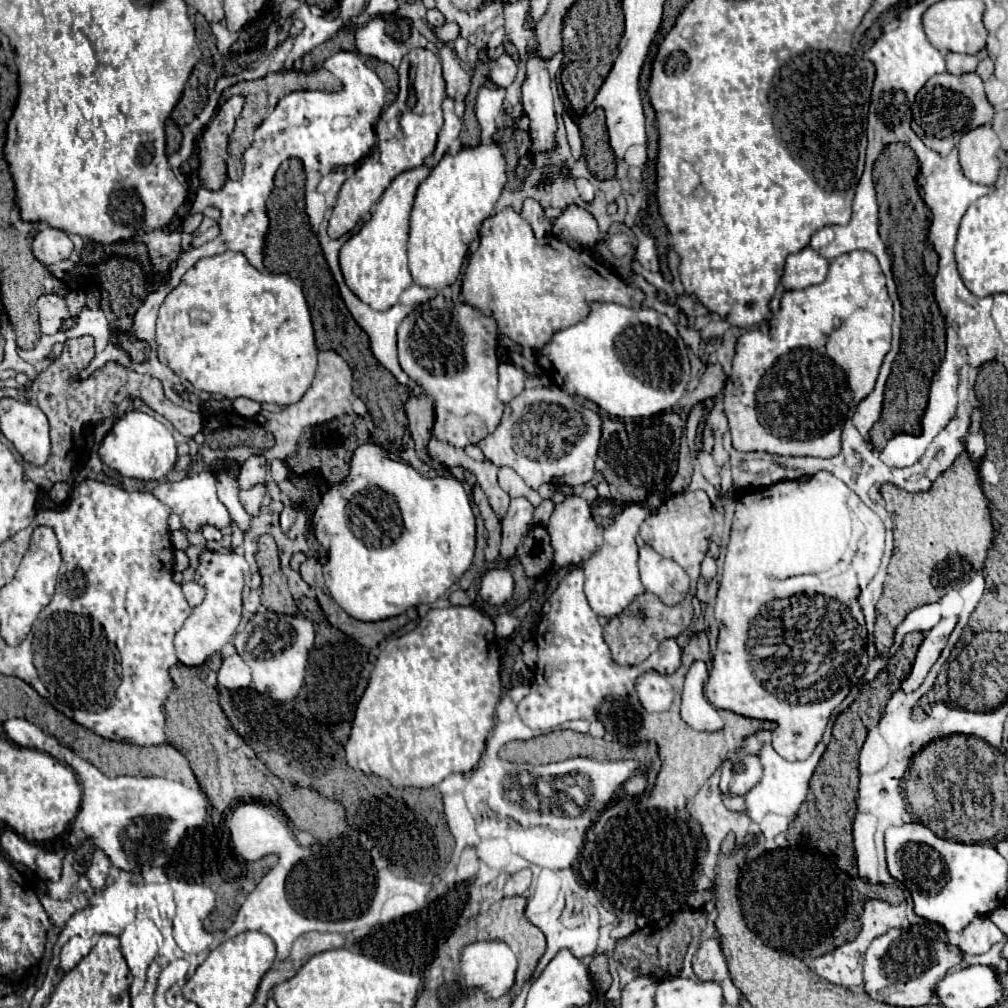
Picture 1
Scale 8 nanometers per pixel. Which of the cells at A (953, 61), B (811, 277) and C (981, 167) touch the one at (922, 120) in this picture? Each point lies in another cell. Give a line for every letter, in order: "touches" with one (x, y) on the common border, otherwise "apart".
A: touches (959, 74)
B: apart
C: touches (968, 131)

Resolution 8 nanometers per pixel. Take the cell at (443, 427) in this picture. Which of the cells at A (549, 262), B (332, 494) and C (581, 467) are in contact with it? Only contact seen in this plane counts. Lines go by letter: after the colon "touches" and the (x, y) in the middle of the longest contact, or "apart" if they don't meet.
A: touches (487, 316)
B: apart
C: touches (495, 427)

